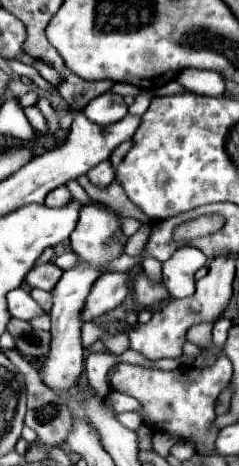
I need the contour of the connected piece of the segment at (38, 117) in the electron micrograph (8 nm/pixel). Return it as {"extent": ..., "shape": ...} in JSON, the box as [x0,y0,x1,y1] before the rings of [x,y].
{"extent":[25,105,47,137],"shape":[[[35,105],[25,109],[25,117],[27,117],[27,119],[29,119],[29,123],[33,125],[33,129],[37,129],[43,137],[47,137],[47,125],[45,125],[45,119],[43,119],[41,111],[39,111]]]}

